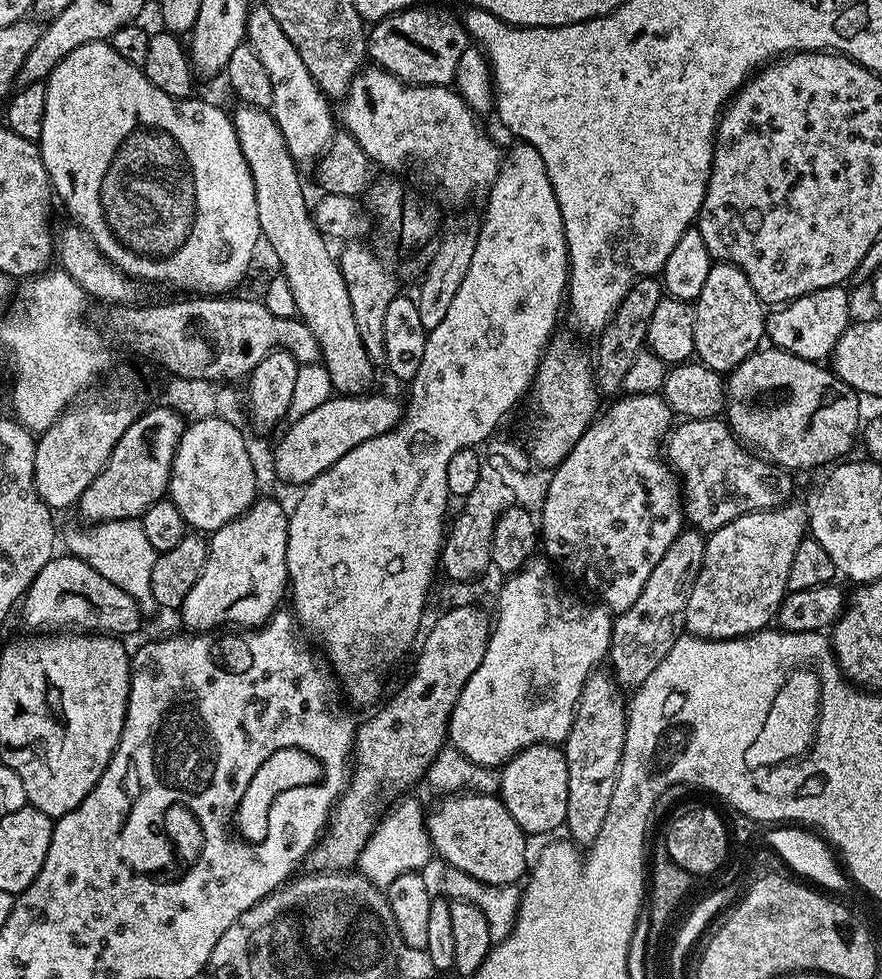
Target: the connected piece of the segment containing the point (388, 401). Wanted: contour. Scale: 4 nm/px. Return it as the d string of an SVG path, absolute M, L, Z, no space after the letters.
M333 394L322 406L314 406L310 414L295 417L293 424L283 429L284 437L277 442L272 456L277 478L288 484L306 485L334 466L342 454L350 454L354 446L362 446L362 442L370 442L370 438L378 438L396 427L402 415L401 401L399 404L392 396L372 395Z

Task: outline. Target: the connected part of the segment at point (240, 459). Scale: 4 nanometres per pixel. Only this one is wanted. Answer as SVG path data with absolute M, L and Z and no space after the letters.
M220 417L193 419L178 442L166 496L178 506L178 514L182 514L189 529L197 533L217 532L258 499L256 468L240 427Z

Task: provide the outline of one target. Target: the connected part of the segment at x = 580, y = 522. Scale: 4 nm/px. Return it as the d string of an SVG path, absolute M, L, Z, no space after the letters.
M651 392L650 394L624 394L617 404L608 408L608 413L597 415L592 425L585 430L582 438L570 450L570 454L562 463L557 464L552 476L548 480L548 489L544 492L544 505L538 511L538 522L540 525L540 542L545 548L545 555L558 566L566 570L567 574L574 580L580 582L592 593L598 595L597 599L614 614L625 612L634 604L635 599L641 594L646 579L649 578L651 570L658 564L663 554L669 549L670 543L683 531L686 517L684 515L684 501L682 499L682 484L677 473L670 467L667 459L662 455L662 441L674 427L674 413L670 405L665 402L663 395Z

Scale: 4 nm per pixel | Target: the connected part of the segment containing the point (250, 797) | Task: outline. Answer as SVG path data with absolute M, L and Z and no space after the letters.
M290 744L290 746L282 746L278 750L274 750L272 754L268 754L262 764L254 770L254 774L250 776L248 784L244 786L238 802L232 806L232 812L228 816L228 822L226 822L226 834L228 834L228 840L232 836L232 842L238 840L238 842L250 842L246 836L250 838L262 838L264 834L264 814L266 814L266 806L272 798L272 794L280 788L310 788L312 786L312 778L316 776L316 772L320 772L320 786L324 786L328 774L328 768L324 762L318 762L320 764L320 770L316 768L316 764L312 760L320 760L314 752L298 746L296 744Z

